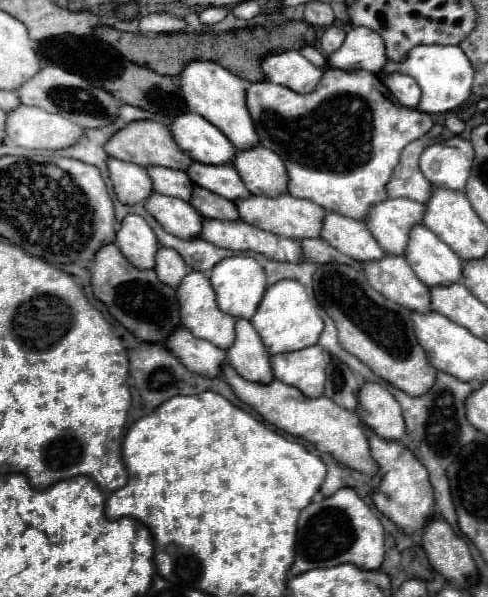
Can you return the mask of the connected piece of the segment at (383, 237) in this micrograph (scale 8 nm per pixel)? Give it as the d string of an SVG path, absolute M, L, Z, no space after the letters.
M385 199L369 207L365 225L385 253L403 255L407 229L421 223L423 203L411 199Z

